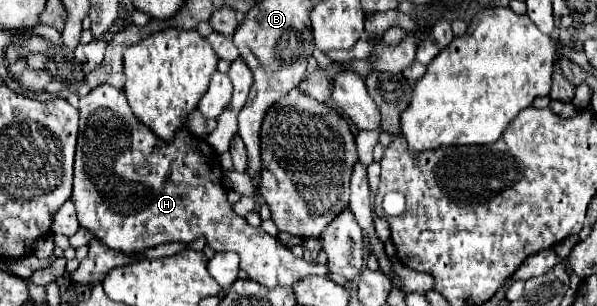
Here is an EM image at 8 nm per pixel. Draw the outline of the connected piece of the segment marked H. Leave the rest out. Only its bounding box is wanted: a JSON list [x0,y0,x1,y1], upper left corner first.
[71,85,327,287]

